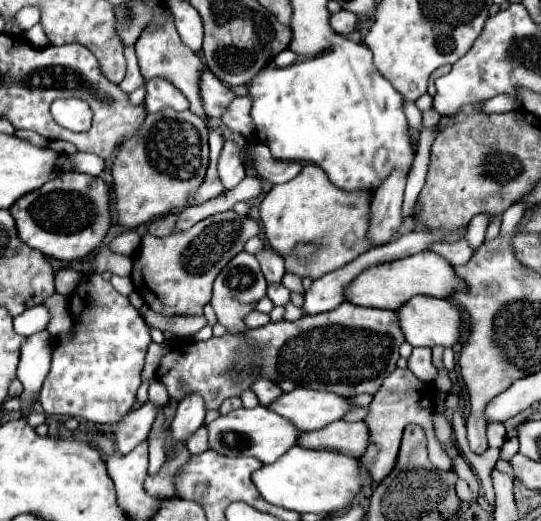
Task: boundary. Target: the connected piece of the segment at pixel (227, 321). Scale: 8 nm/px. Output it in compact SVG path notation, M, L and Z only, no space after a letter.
M242 251L238 253L222 271L220 275L216 277L214 281L214 293L212 293L212 309L216 311L216 317L218 317L218 323L226 327L228 333L232 335L240 335L240 333L246 333L246 325L244 325L244 319L250 311L254 311L256 303L266 295L266 279L260 271L260 265L256 261L254 255Z

